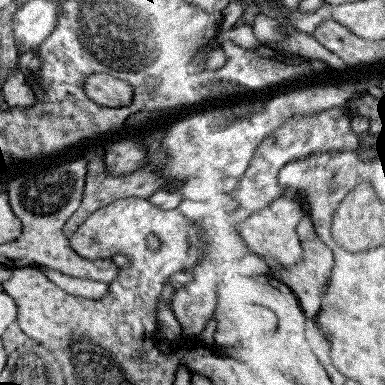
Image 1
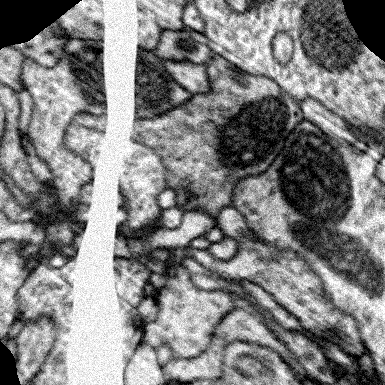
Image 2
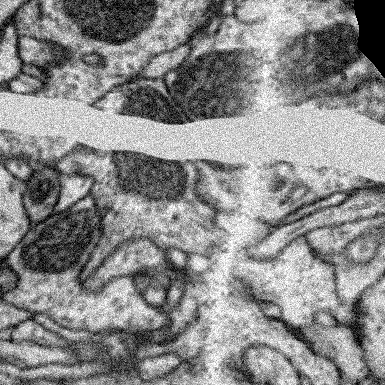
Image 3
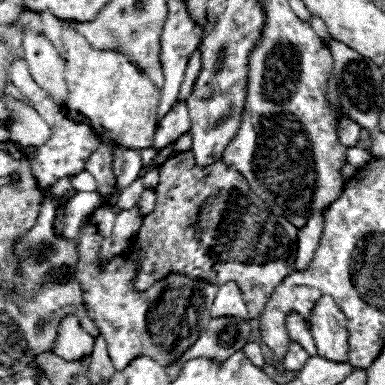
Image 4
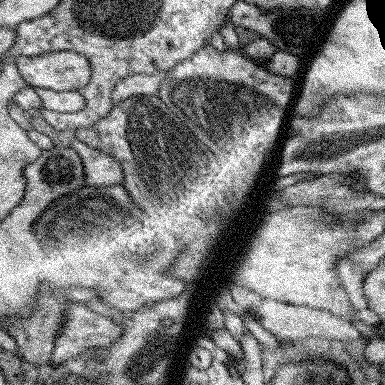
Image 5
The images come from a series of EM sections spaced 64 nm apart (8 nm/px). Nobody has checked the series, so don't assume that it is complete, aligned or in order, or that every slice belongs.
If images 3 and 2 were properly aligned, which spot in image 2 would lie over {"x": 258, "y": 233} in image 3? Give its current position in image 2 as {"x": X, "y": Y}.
{"x": 221, "y": 264}

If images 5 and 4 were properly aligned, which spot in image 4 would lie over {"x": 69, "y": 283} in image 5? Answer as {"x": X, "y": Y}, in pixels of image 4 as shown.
{"x": 110, "y": 342}

